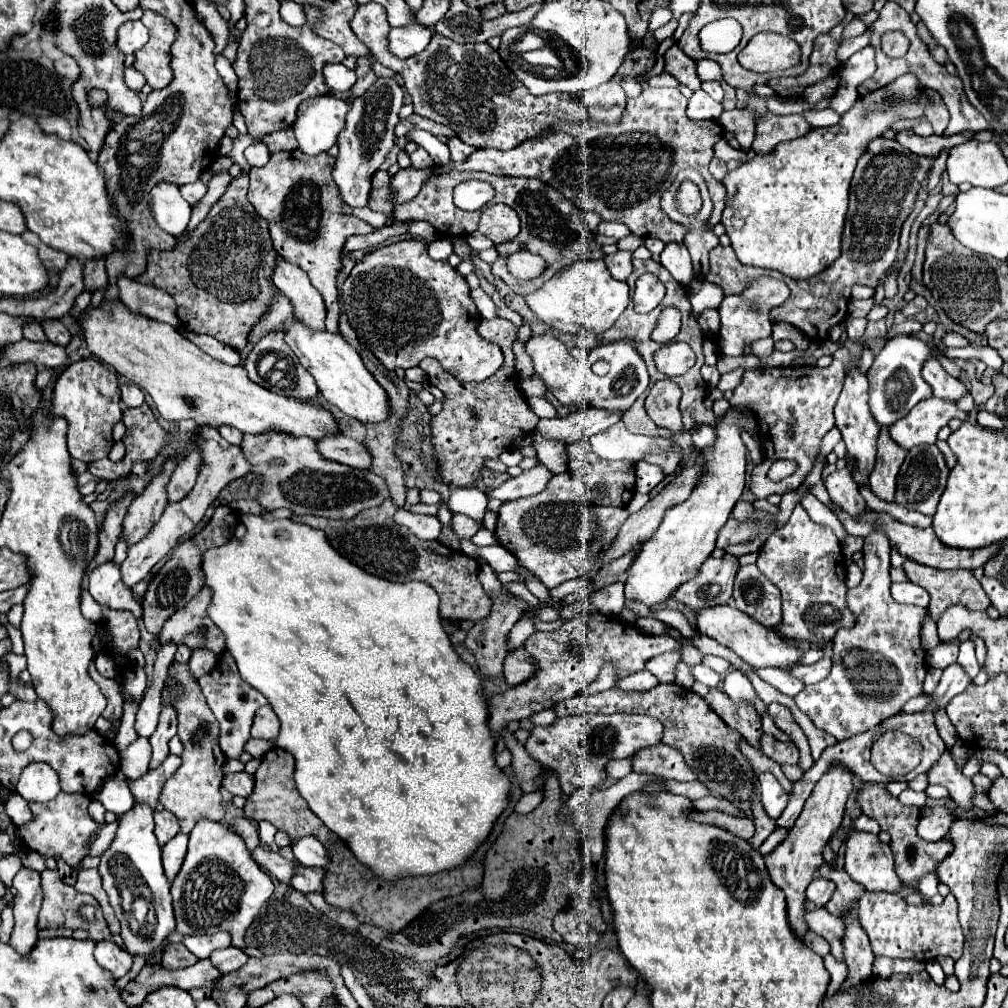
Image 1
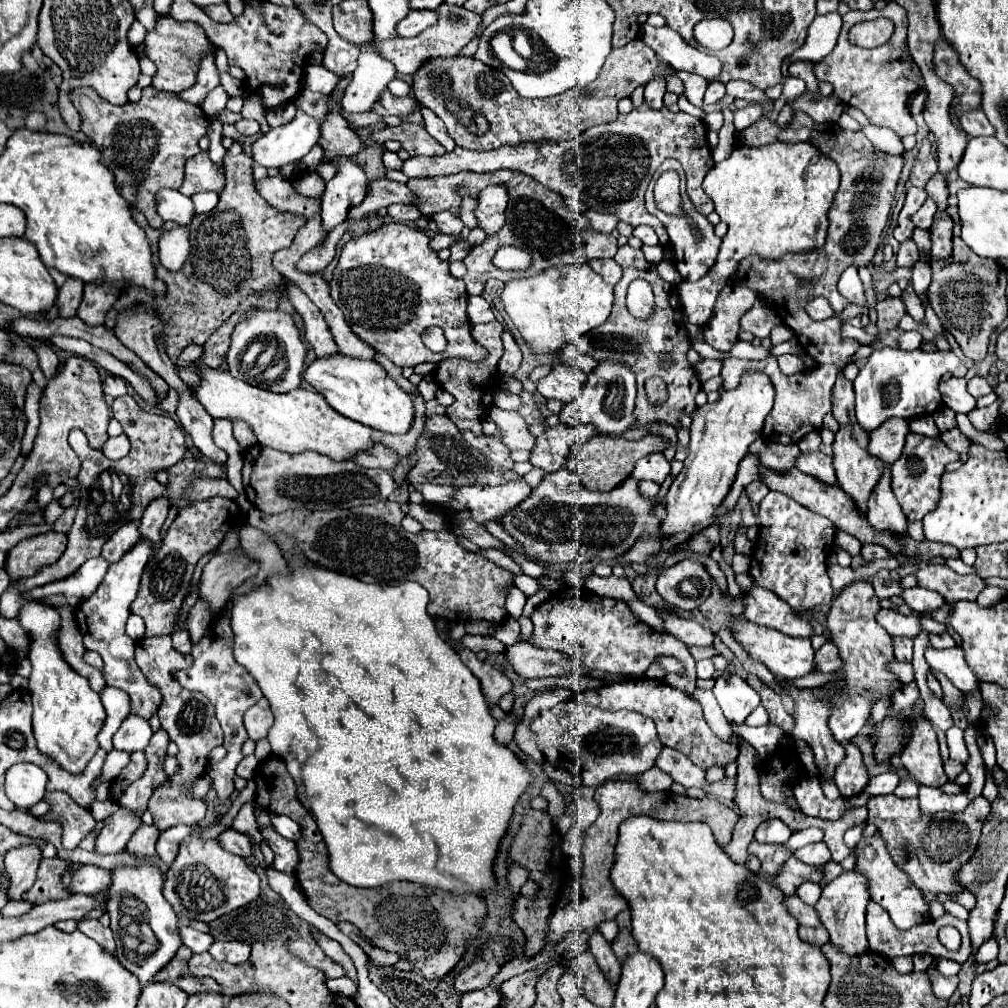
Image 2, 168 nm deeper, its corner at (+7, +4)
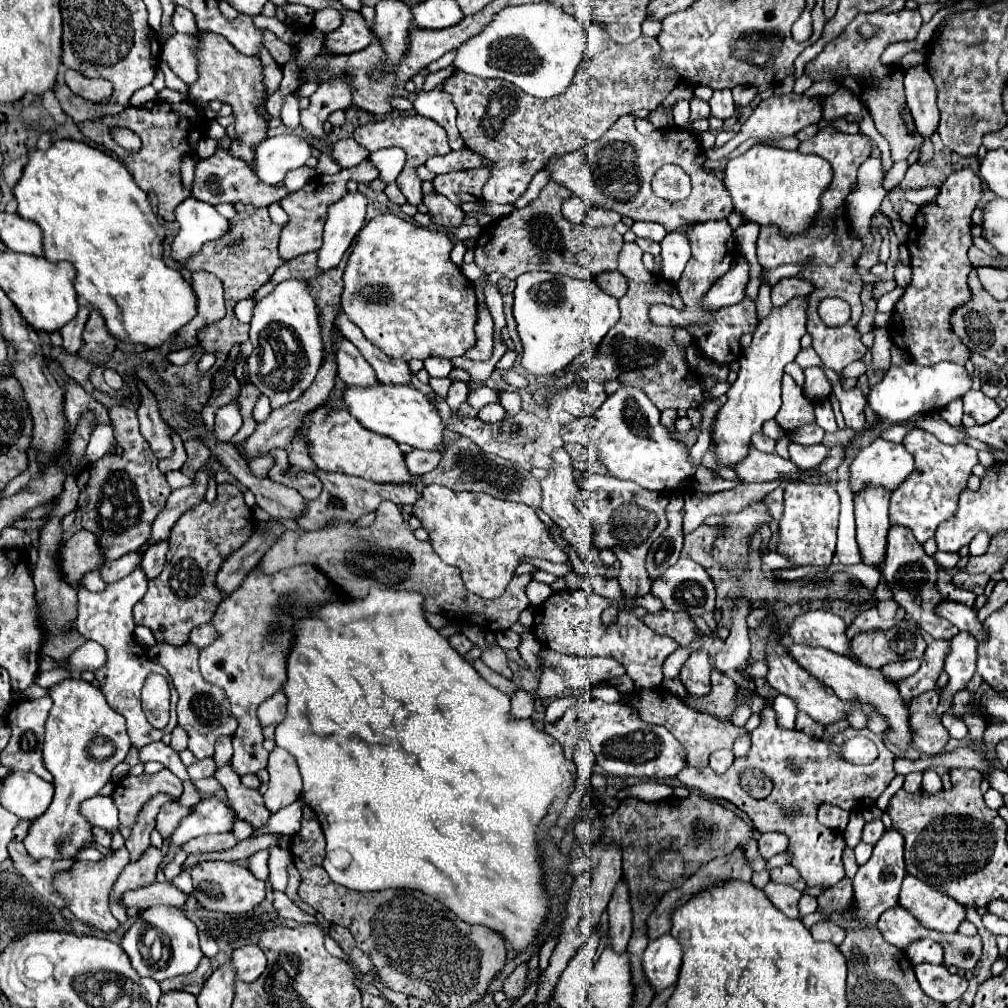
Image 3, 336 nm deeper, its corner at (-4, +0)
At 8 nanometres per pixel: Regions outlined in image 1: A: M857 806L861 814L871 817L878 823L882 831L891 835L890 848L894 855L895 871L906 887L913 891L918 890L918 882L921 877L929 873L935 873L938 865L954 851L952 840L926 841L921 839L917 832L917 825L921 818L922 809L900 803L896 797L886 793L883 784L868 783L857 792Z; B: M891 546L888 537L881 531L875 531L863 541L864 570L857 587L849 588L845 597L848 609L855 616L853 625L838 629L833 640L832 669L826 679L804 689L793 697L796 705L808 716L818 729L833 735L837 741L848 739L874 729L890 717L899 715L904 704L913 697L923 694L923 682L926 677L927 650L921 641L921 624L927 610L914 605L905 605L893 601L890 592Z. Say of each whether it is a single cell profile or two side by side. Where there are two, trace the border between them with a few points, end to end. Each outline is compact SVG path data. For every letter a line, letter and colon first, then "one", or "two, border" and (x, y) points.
A: one
B: one

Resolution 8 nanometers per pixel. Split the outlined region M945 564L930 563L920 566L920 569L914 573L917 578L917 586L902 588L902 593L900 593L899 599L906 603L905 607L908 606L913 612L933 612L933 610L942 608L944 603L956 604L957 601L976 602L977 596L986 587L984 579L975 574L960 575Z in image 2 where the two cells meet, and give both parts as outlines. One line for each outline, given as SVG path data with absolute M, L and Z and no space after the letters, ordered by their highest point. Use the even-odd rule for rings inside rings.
M946 563L927 564L916 571L917 586L940 593L946 603L974 601L986 587L984 579L978 575L960 575L950 569Z
M919 586L902 588L899 599L905 602L905 607L908 606L913 612L933 612L946 603L940 593Z

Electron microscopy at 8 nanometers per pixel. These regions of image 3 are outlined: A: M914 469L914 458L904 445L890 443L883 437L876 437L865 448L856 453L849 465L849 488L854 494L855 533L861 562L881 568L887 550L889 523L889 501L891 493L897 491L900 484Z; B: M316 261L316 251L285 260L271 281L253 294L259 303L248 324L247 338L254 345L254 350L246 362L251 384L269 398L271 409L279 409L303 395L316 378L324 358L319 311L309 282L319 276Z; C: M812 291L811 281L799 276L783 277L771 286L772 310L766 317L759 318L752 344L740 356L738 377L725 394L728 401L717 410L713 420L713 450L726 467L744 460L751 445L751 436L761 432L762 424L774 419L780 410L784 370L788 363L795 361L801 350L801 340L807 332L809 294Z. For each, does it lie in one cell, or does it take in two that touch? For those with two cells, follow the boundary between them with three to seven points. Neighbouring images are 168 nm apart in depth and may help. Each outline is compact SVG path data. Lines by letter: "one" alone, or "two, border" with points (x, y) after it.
A: two, border (890, 494), (882, 487), (867, 487), (860, 490), (854, 496)
B: two, border (308, 280), (298, 278), (282, 280), (259, 300)
C: two, border (808, 296), (797, 295), (788, 299), (783, 304), (773, 306)

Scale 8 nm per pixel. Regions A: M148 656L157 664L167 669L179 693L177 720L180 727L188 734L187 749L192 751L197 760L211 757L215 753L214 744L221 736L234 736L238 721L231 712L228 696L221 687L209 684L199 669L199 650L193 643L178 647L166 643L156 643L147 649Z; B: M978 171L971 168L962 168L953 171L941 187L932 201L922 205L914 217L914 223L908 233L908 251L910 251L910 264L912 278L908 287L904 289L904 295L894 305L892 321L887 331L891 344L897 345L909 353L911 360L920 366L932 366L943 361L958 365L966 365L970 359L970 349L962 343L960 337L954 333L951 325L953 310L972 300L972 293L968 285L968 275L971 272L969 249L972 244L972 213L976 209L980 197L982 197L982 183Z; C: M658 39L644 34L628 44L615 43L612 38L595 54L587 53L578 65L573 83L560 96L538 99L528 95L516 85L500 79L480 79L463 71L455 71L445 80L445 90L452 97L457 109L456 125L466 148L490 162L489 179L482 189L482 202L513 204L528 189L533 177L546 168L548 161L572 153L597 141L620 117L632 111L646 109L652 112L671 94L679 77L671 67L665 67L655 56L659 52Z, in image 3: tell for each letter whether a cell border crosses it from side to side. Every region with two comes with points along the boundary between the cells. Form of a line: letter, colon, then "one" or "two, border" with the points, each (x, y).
A: one
B: one
C: one

